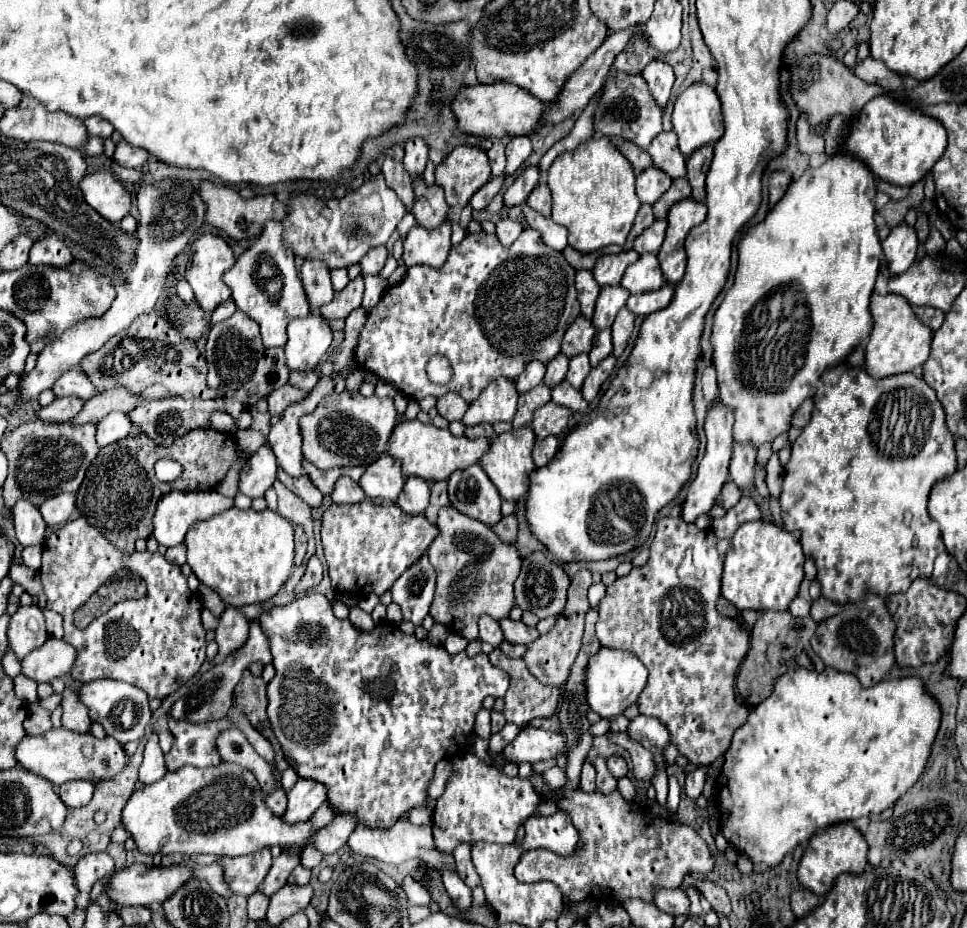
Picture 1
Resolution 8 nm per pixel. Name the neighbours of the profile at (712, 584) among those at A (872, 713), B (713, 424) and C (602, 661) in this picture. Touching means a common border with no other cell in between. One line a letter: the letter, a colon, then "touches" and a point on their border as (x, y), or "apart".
A: touches (735, 730)
B: touches (684, 519)
C: touches (639, 659)

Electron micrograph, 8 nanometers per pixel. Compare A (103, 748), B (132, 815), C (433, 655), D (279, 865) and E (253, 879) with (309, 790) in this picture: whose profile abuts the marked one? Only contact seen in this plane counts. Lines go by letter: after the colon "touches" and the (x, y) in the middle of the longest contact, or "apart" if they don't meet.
A: apart
B: touches (293, 823)
C: touches (318, 782)
D: apart
E: apart

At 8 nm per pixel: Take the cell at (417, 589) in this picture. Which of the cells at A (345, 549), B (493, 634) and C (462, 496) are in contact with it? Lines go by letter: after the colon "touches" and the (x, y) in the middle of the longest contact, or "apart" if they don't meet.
A: touches (407, 568)
B: apart
C: apart

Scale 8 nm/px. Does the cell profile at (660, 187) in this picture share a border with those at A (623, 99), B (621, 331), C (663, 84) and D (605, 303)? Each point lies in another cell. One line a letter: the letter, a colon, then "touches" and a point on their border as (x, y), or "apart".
A: apart
B: apart
C: apart
D: apart

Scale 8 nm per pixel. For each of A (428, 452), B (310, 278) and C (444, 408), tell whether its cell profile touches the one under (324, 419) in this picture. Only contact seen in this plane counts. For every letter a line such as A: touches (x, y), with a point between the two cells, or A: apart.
A: touches (390, 435)
B: apart
C: apart

